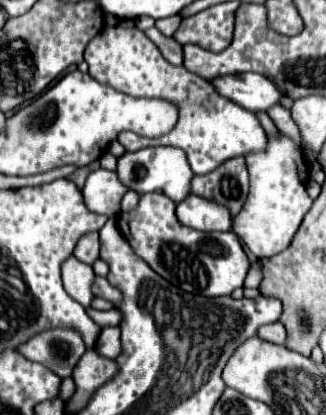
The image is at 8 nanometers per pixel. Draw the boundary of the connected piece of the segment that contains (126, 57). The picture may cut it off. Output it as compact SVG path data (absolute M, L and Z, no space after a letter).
M103 27L103 31L89 41L85 49L85 61L89 63L89 75L103 85L109 85L131 97L161 97L173 101L179 107L179 121L175 129L159 139L147 139L131 131L123 131L119 135L119 143L127 151L139 151L143 147L157 145L179 147L187 153L193 173L205 175L231 157L247 155L249 151L261 151L267 143L267 135L251 111L221 97L207 79L189 73L185 67L175 67L165 61L159 47L137 27Z

